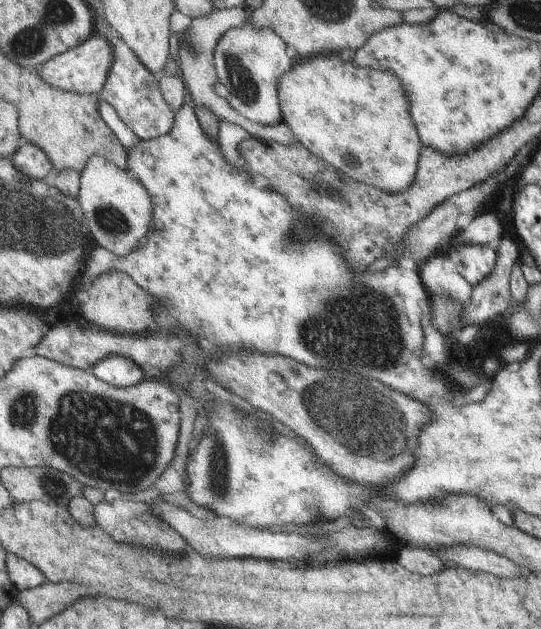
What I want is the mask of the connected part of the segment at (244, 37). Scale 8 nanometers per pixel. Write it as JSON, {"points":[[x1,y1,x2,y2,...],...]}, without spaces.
{"points":[[249,18,244,25,233,27,222,34,218,40,214,50,213,62,216,73,218,74,220,83,227,88,231,96,229,96,229,104,242,114,245,118,253,122,264,125,276,125,281,122,282,114,278,99,278,80,293,67,293,59,287,52,285,41,269,27,255,28]]}

